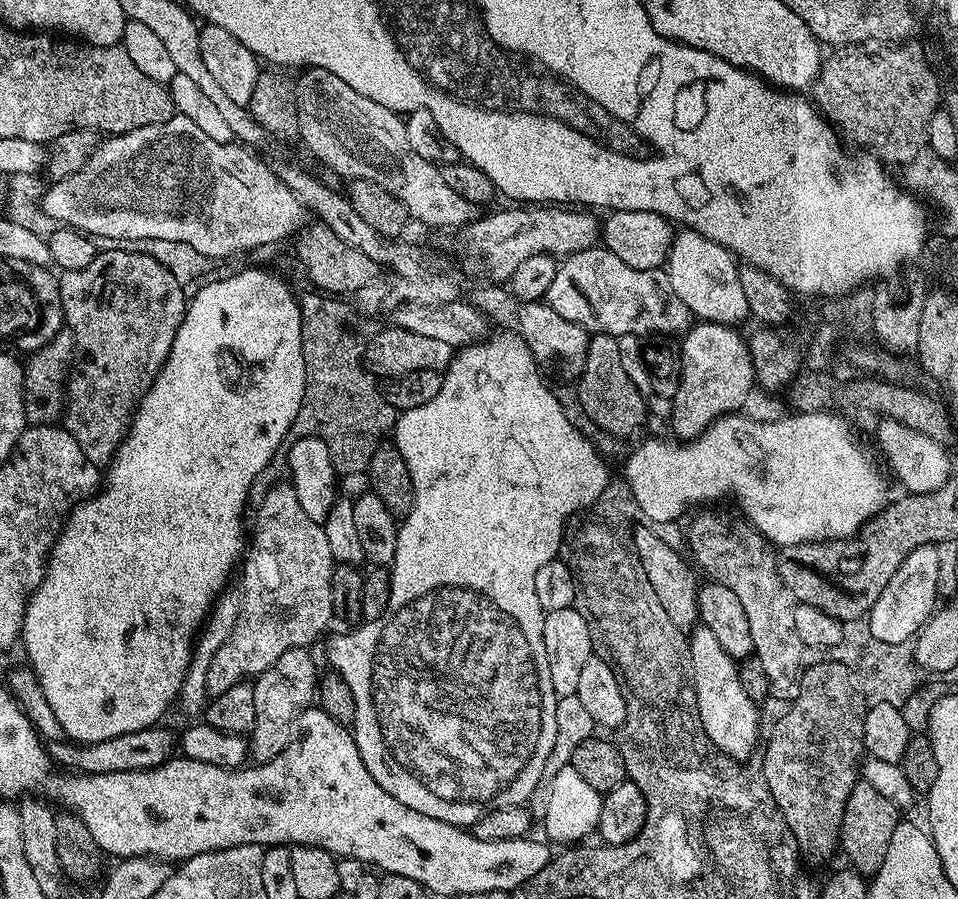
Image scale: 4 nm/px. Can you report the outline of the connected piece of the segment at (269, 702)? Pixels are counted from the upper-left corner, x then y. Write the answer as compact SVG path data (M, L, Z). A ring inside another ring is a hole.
M308 648L286 650L274 666L267 668L254 680L254 730L250 733L250 756L257 764L265 764L296 738L300 715L313 707L317 699L318 671Z

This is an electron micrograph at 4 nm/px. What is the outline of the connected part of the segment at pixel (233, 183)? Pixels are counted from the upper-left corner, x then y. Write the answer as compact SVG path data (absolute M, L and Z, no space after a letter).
M174 114L166 122L158 126L142 126L138 130L129 132L117 132L101 139L96 149L88 156L84 168L67 176L65 180L49 183L44 190L44 209L50 218L54 218L57 225L74 228L88 236L105 235L113 238L164 238L167 241L185 243L189 248L204 254L206 257L232 258L235 252L248 252L251 248L264 248L267 244L276 244L279 240L295 237L300 229L305 227L306 209L302 202L290 192L290 186L280 180L275 171L271 172L262 161L259 160L255 151L241 146L236 142L223 144L214 142L190 118Z

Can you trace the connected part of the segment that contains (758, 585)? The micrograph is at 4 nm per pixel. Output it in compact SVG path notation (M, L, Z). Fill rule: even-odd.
M712 510L701 512L704 513L688 528L691 559L697 565L700 563L711 579L722 586L730 586L730 590L734 590L734 595L741 600L746 619L750 622L750 638L754 638L752 650L755 658L762 662L769 679L771 699L790 702L800 686L800 659L806 655L806 649L798 638L798 630L794 630L794 601L776 569L773 545L743 518L715 516Z

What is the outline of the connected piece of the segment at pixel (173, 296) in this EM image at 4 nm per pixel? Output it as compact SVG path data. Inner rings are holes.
M121 250L97 251L88 266L80 270L66 269L59 273L59 277L64 323L72 331L78 353L78 363L66 385L62 426L72 435L74 442L82 446L82 454L86 454L90 462L107 466L116 457L120 443L128 433L136 407L168 360L178 326L184 321L186 288L153 257Z

